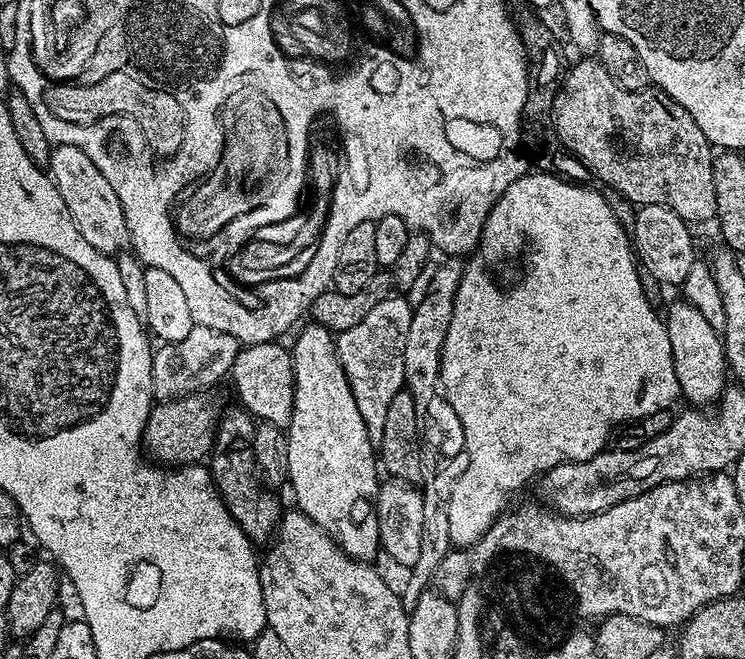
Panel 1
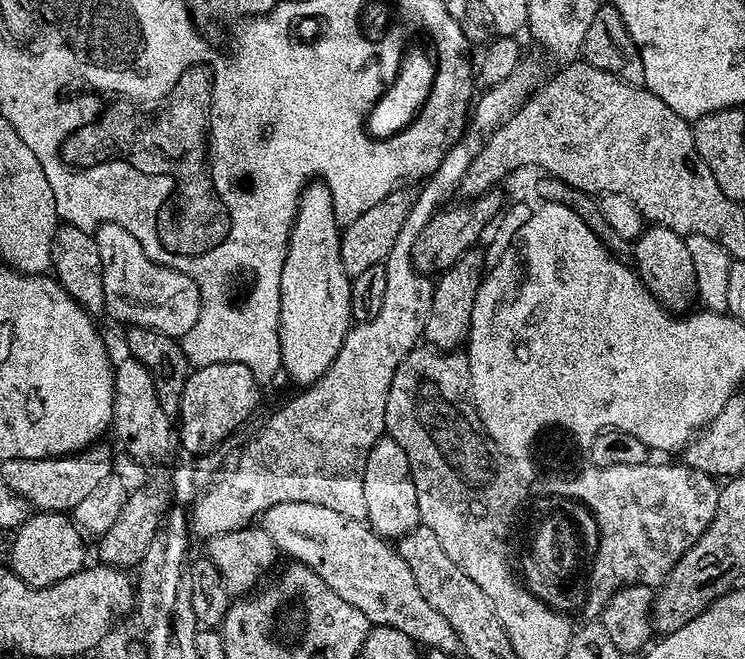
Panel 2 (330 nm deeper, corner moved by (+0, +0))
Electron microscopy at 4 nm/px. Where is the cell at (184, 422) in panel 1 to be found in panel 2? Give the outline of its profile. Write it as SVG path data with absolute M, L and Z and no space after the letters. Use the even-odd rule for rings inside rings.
M36 512L15 529L12 536L10 567L22 582L32 588L45 588L70 578L70 574L85 567L84 540L76 521L63 512Z

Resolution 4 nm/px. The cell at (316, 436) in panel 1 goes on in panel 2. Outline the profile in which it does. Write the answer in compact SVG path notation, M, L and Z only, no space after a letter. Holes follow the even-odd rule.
M323 182L309 183L300 193L300 204L296 207L296 221L288 235L288 253L282 266L282 286L280 287L280 362L283 375L289 376L299 386L311 386L320 380L338 350L354 321L350 310L350 290L352 281L342 270L340 253L341 225L336 222L336 211L330 190Z

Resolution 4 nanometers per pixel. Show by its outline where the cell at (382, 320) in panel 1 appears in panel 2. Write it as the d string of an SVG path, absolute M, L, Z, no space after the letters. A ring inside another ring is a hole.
M524 58L518 66L514 66L514 74L510 74L510 78L483 89L484 93L476 104L476 110L470 116L472 133L457 144L455 141L444 152L440 165L423 181L424 189L415 193L410 214L406 214L406 222L402 222L402 231L394 242L394 250L390 250L390 254L384 259L386 302L382 302L382 310L375 318L370 318L370 322L349 328L342 342L342 350L338 350L338 358L334 358L326 374L315 384L305 387L301 396L282 405L265 422L264 429L245 446L244 453L237 458L232 472L226 473L220 481L217 479L211 487L196 497L190 508L190 532L193 537L201 536L201 541L207 542L230 530L249 527L262 513L270 510L270 506L278 506L284 502L316 503L334 510L335 513L344 514L346 518L367 521L364 471L370 458L370 450L374 450L376 443L385 435L386 398L390 398L390 382L394 382L394 370L398 370L401 362L421 343L426 318L430 314L433 281L416 271L412 261L414 242L418 234L422 234L426 222L434 218L434 214L440 211L445 202L453 199L452 192L454 196L462 182L462 174L470 170L470 162L474 162L474 158L484 149L486 138L512 117L513 112L540 86L545 74L538 61Z

